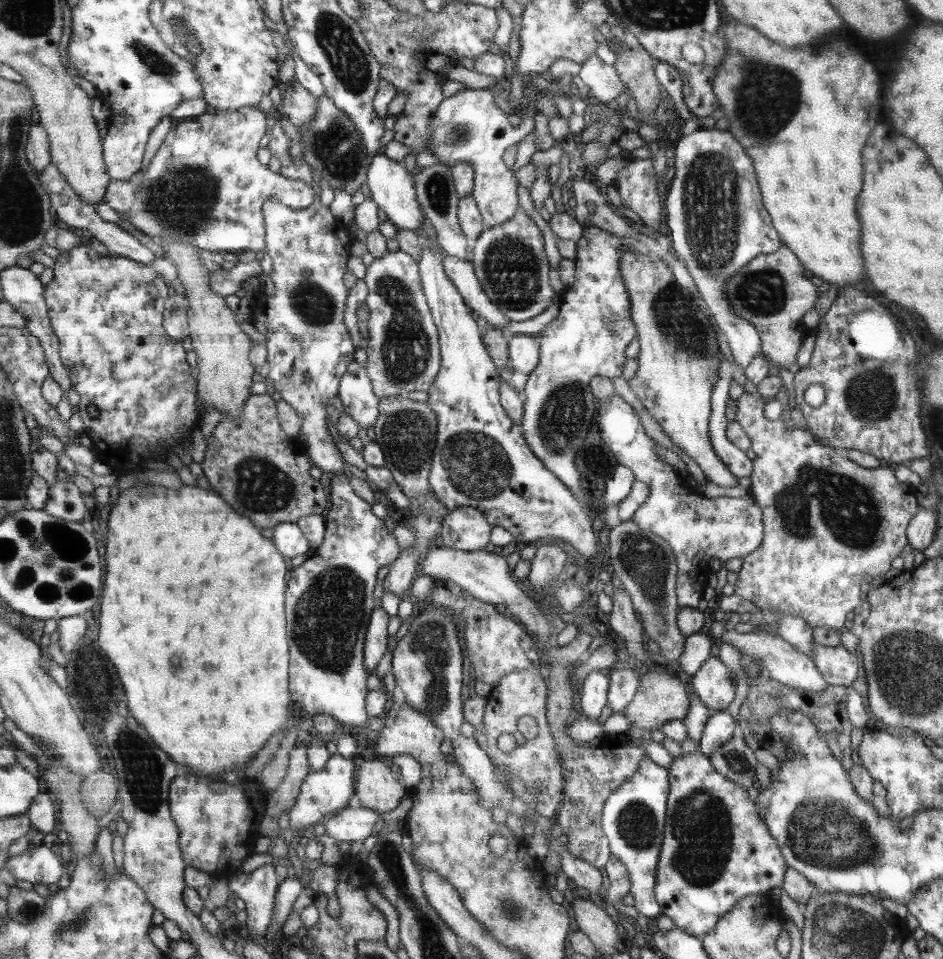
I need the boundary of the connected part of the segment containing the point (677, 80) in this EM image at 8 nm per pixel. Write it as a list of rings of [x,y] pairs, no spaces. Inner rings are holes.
[[[657,62],[655,69],[655,75],[658,82],[661,84],[663,90],[667,90],[675,104],[675,108],[679,116],[682,117],[687,126],[690,126],[688,130],[696,130],[700,128],[696,122],[694,122],[693,114],[689,112],[689,108],[686,106],[682,92],[682,77],[678,70],[674,69],[674,65],[666,62]]]

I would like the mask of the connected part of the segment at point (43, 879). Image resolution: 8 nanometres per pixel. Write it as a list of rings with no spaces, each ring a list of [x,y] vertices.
[[[44,845],[19,856],[11,855],[5,868],[16,880],[48,885],[58,884],[68,874],[64,865],[58,854]]]

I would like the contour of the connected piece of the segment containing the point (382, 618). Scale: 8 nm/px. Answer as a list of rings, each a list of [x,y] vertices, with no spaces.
[[[377,606],[372,612],[366,632],[366,646],[364,646],[364,662],[368,670],[376,668],[376,664],[382,660],[386,654],[386,644],[388,644],[388,622],[390,616],[384,612],[381,606]]]

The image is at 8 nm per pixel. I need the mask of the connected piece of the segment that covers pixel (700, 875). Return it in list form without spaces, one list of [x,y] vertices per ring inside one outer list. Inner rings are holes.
[[[699,749],[678,756],[670,764],[669,771],[671,791],[664,840],[656,869],[656,900],[661,914],[668,915],[676,927],[702,938],[714,930],[719,920],[735,908],[740,899],[760,893],[768,894],[771,889],[780,887],[787,874],[786,862],[775,837],[770,836],[765,820],[760,820],[757,802],[748,796],[744,787],[719,774],[711,760]]]

